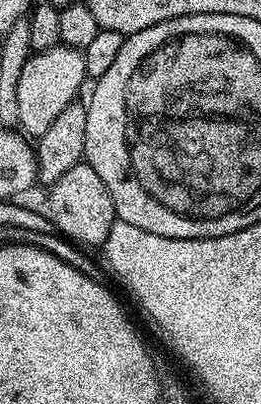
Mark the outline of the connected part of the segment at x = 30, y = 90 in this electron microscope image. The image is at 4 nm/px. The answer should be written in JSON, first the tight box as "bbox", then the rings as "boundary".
{"bbox":[17,44,87,140],"boundary":[[[59,44],[32,53],[21,69],[20,84],[17,85],[18,126],[21,133],[37,140],[41,134],[48,132],[48,127],[56,121],[56,116],[60,116],[68,104],[76,101],[82,85],[87,85],[87,82],[86,56],[83,51]]]}

